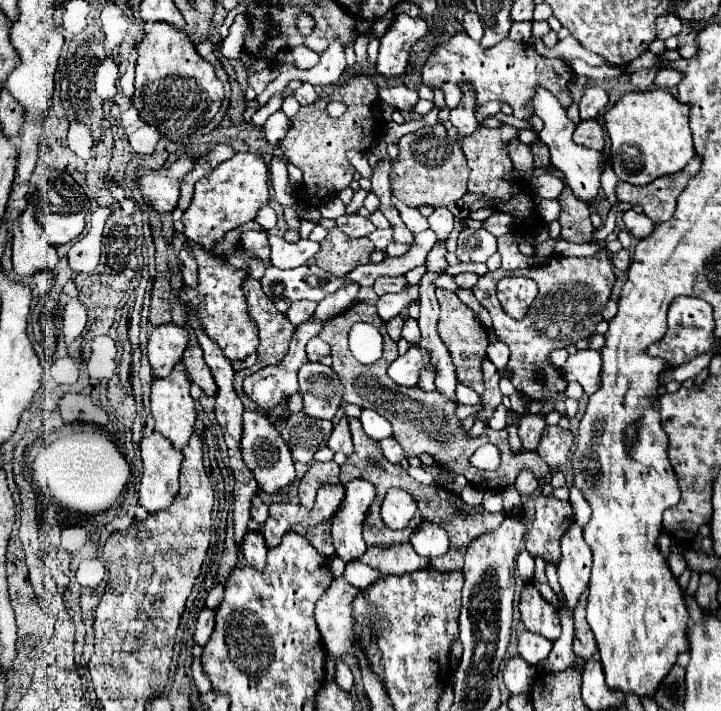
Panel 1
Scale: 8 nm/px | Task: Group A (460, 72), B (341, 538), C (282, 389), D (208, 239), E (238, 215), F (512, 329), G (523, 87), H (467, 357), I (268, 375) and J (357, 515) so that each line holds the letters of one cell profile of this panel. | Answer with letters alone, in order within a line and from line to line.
A G
B J
C I
D E
F
H

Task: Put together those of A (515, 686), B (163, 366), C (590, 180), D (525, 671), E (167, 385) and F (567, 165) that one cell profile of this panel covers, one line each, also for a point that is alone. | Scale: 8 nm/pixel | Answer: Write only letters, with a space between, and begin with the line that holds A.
A D
B
C F
E

